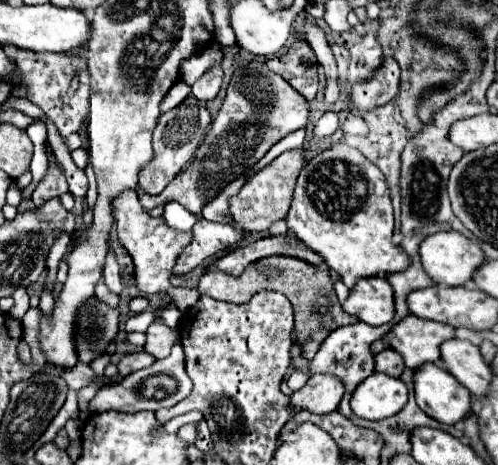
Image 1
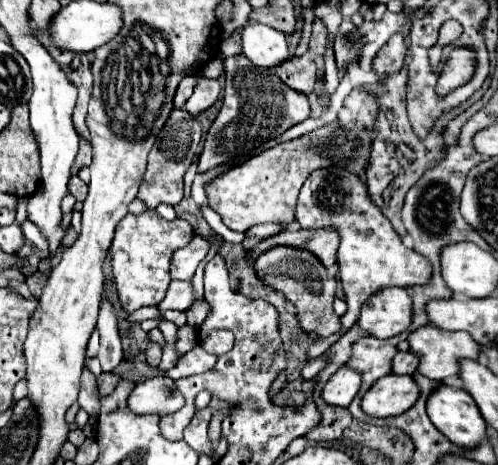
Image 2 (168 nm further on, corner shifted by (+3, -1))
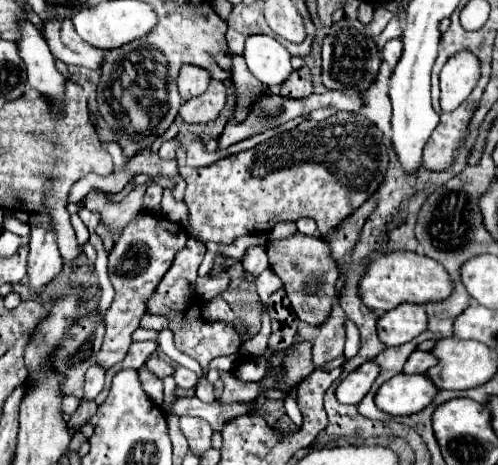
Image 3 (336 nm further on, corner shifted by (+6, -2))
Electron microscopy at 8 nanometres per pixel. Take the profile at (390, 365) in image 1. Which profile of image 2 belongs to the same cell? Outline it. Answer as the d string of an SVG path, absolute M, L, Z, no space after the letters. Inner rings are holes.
M397 352L393 360L395 374L415 374L417 366L419 366L419 358L413 352Z

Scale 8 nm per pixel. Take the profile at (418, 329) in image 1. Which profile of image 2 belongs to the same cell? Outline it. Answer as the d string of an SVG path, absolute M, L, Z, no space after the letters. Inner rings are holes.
M431 324L411 332L409 344L411 344L411 350L415 352L415 356L419 356L419 360L421 360L419 374L423 374L431 380L437 380L437 382L443 382L449 376L459 376L459 372L461 372L459 362L463 358L479 360L479 354L481 354L481 346L467 332L447 332L437 326L431 326Z

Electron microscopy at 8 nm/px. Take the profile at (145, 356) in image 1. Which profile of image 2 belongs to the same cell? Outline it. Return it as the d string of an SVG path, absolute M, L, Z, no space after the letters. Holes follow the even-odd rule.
M101 374L101 376L97 376L99 396L107 396L107 394L111 394L111 392L115 390L115 386L117 386L117 380L121 380L121 378L115 376L115 374Z

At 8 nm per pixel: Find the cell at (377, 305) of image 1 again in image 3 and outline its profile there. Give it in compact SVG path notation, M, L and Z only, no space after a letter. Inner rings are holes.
M398 305L376 321L376 331L386 347L398 347L412 341L426 329L426 313L422 305Z

